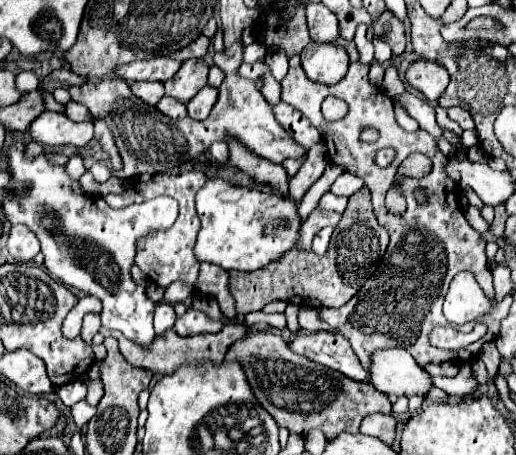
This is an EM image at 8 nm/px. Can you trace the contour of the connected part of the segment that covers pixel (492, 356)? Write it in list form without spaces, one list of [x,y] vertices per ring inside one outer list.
[[[494,341],[487,342],[483,345],[479,352],[479,358],[485,363],[488,377],[495,377],[495,373],[497,373],[497,367],[499,367],[499,351],[497,351],[497,347]]]

